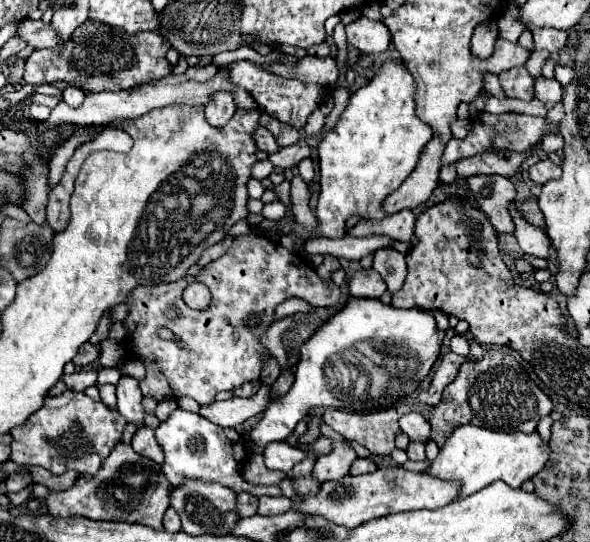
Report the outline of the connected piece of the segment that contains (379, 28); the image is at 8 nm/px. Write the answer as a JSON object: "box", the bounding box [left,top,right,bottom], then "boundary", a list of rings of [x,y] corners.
{"box":[346,16,390,54],"boundary":[[[366,16],[348,24],[346,34],[348,34],[348,44],[352,44],[354,48],[358,48],[364,54],[384,52],[390,44],[388,28],[382,22],[368,20]]]}

